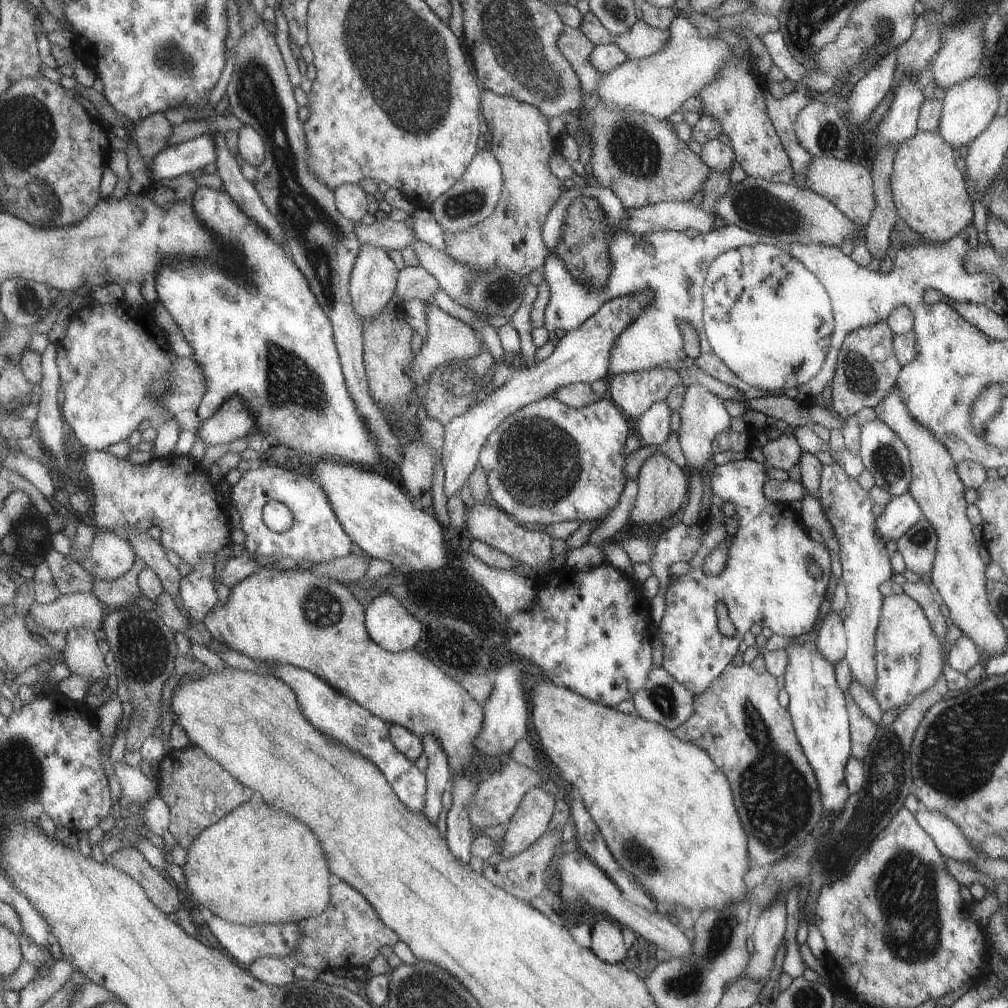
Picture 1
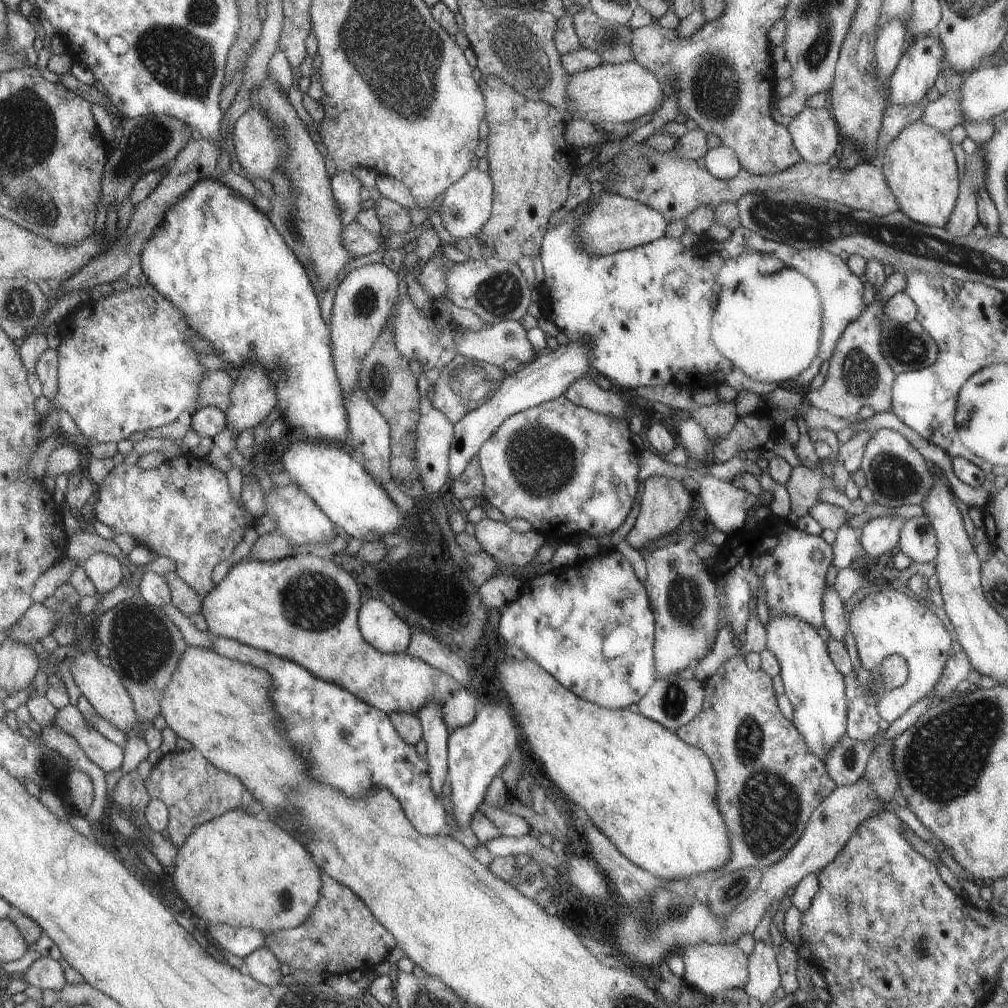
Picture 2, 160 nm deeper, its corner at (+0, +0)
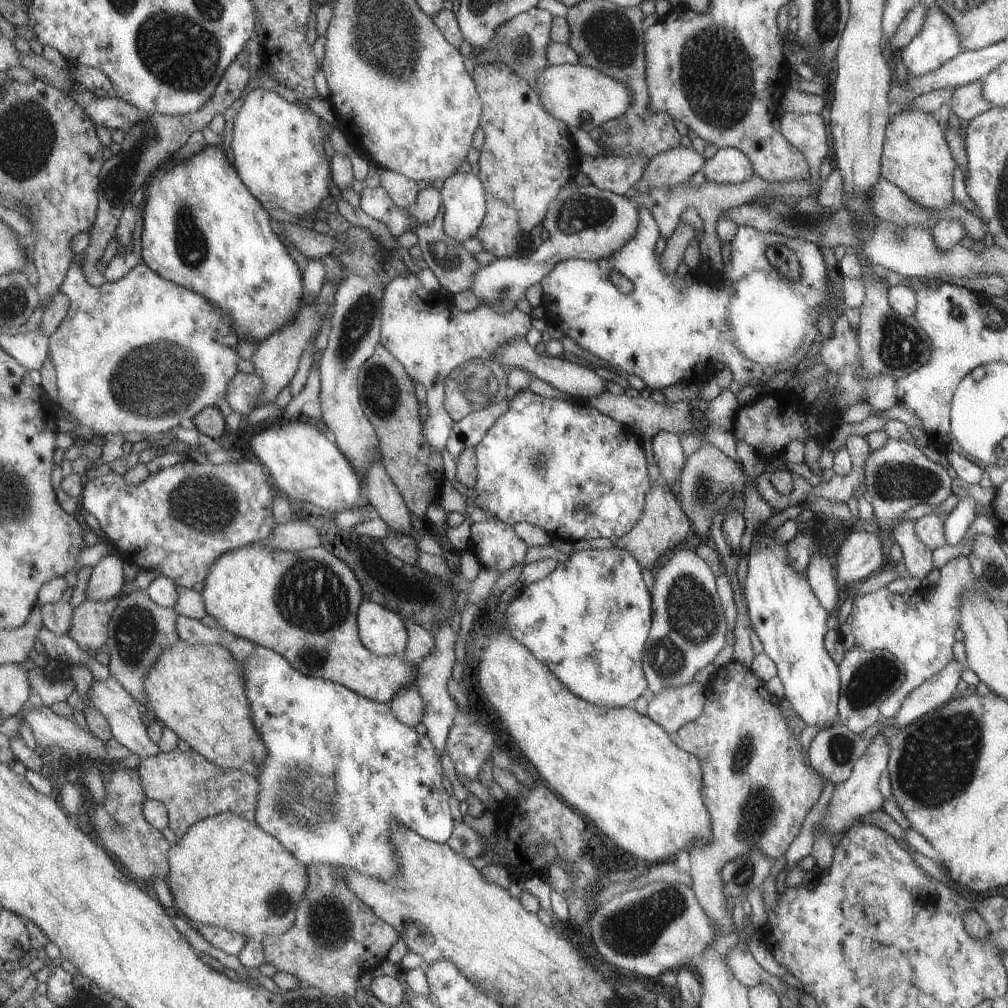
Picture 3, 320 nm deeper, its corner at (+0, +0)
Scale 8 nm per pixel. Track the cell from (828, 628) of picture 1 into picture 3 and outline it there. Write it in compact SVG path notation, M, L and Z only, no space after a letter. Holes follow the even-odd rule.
M815 551L809 559L804 575L810 582L812 591L816 594L820 604L829 612L837 600L843 597L842 591L837 588L833 564L823 551Z

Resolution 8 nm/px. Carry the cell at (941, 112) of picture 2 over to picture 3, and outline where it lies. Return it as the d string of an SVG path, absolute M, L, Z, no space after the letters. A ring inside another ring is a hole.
M977 79L955 87L944 110L952 110L959 120L969 122L974 116L991 107L992 104L982 97L982 79Z

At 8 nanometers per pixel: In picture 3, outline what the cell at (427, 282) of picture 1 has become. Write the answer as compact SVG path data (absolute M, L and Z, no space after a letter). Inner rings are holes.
M443 205L439 206L439 210L437 210L437 214L435 214L435 218L430 225L422 225L417 222L411 231L417 238L417 244L422 254L421 258L425 261L427 268L433 272L440 286L448 294L455 294L469 290L473 275L476 274L480 266L473 255L463 249L461 242L448 237L442 231L443 209Z

